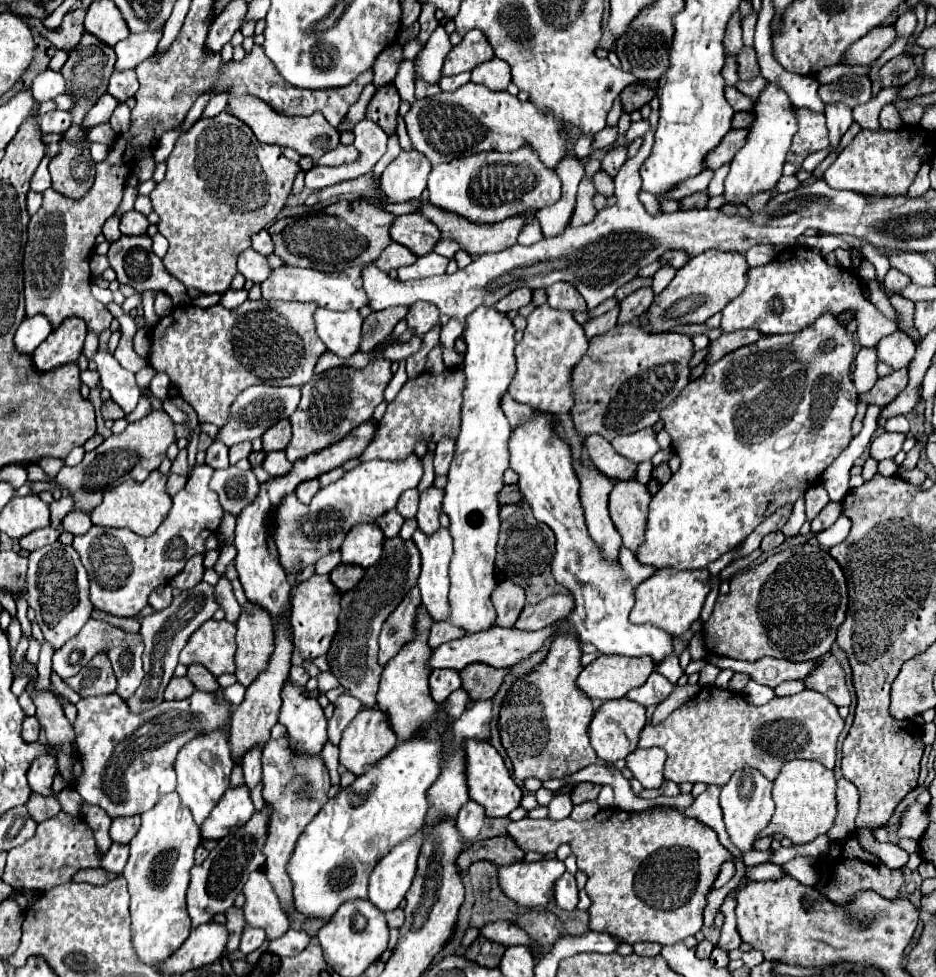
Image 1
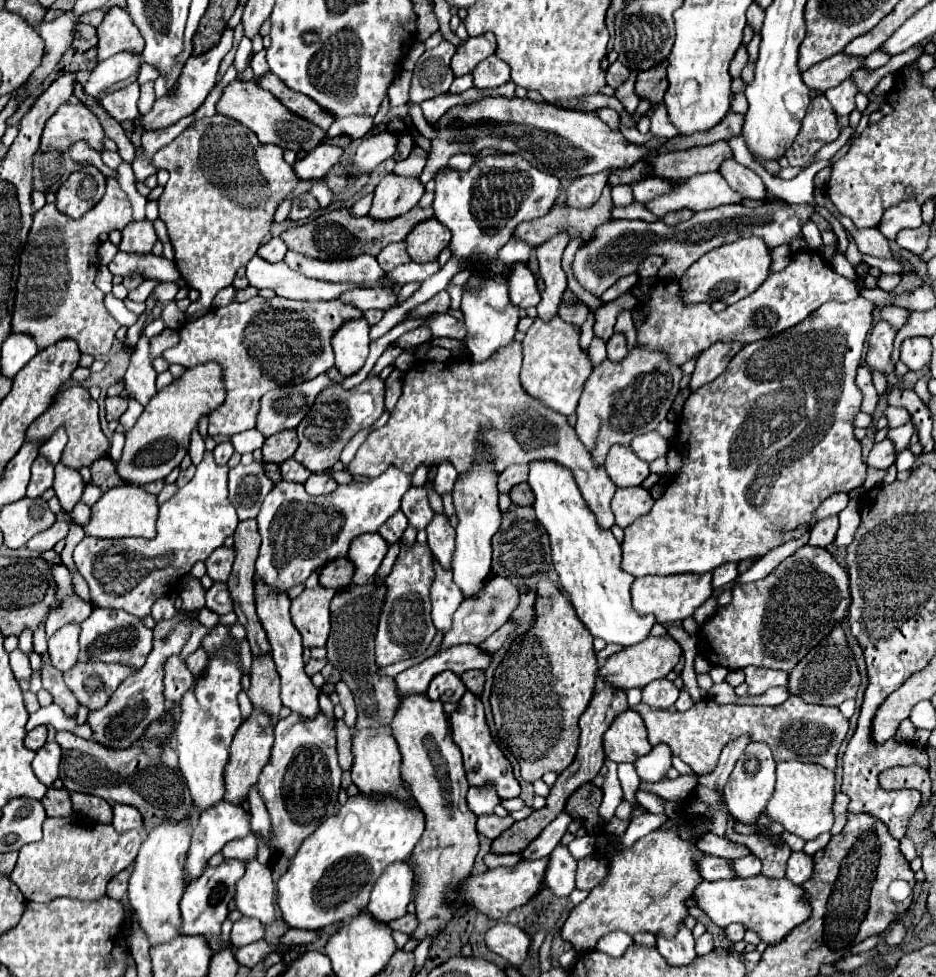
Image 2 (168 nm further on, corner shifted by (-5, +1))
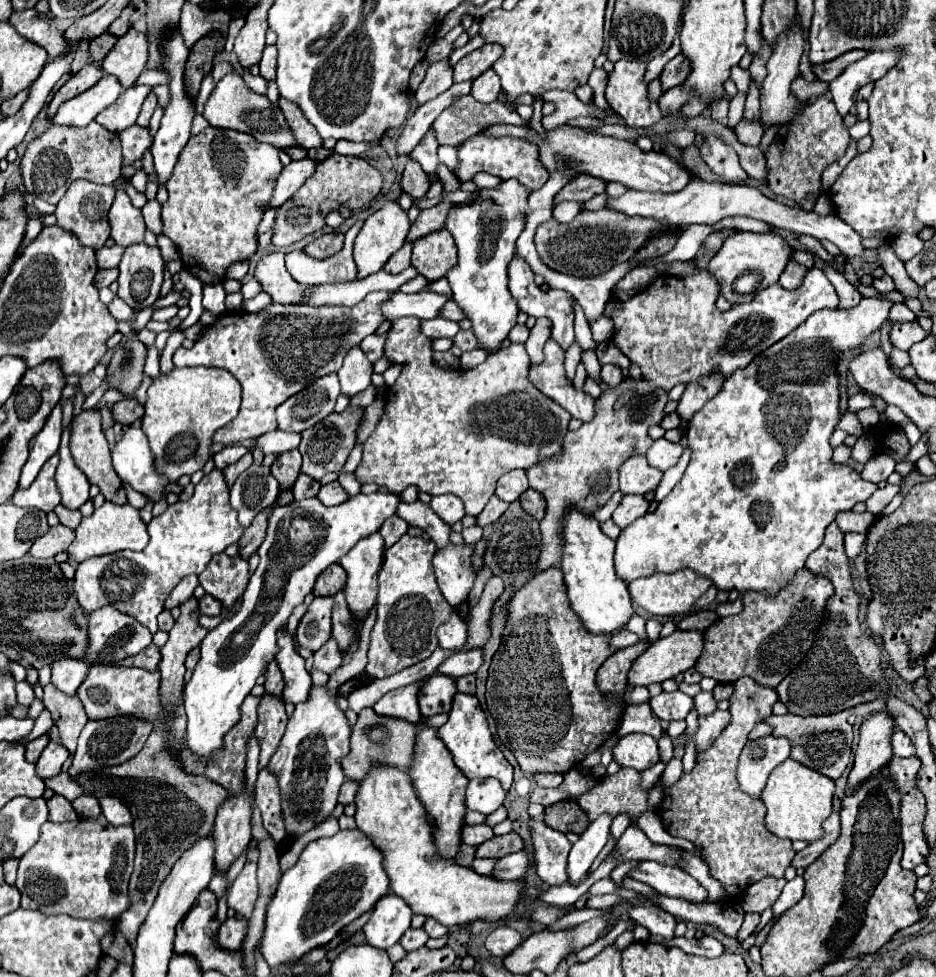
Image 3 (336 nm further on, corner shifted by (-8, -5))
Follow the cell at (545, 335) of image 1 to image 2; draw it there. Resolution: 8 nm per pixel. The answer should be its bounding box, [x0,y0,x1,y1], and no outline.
[521,316,593,416]

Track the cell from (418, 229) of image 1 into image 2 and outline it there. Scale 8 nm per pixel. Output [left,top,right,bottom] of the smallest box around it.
[405,218,451,262]

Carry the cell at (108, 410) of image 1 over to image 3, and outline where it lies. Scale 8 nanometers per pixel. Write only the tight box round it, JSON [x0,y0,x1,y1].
[112,398,144,424]

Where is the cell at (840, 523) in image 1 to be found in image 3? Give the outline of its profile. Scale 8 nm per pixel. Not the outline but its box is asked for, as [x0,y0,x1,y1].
[844,532,866,560]

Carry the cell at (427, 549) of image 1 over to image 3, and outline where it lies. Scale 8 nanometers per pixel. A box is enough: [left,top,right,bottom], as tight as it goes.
[438,610,468,650]

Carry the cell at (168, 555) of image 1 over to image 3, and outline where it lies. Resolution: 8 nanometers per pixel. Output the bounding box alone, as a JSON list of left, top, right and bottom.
[74,470,244,634]

